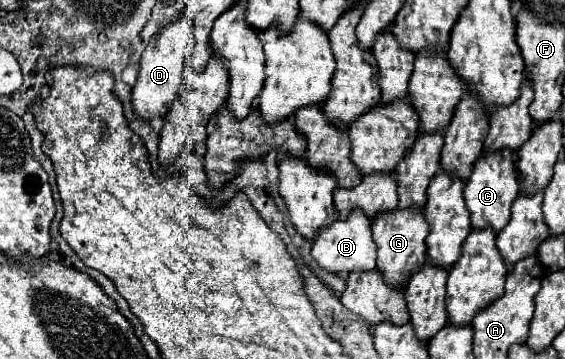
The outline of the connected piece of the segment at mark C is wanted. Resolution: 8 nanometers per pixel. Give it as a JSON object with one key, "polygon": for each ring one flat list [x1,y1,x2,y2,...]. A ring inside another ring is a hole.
{"polygon":[[509,149,499,151,499,153,483,153,481,159,475,163,473,173,465,185,463,197,465,205,471,213,471,227,473,229,493,229,499,233,511,217,511,203,519,195,519,181,517,181,517,171,513,165,513,153]]}

